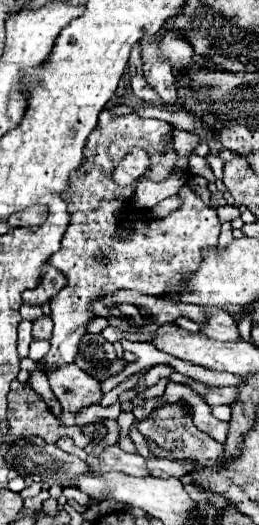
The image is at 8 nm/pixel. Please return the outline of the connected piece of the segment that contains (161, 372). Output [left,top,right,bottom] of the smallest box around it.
[134,364,174,392]

